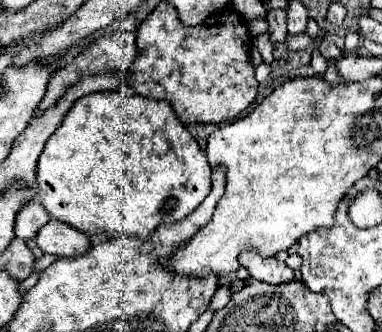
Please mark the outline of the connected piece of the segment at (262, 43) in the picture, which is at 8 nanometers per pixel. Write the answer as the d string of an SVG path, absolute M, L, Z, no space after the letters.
M264 33L262 37L258 37L254 45L258 47L260 55L264 57L264 63L266 63L266 65L270 65L270 63L274 61L274 55L272 55L272 51L274 51L274 49L272 49L272 43L270 43L270 39L268 39L268 33Z

